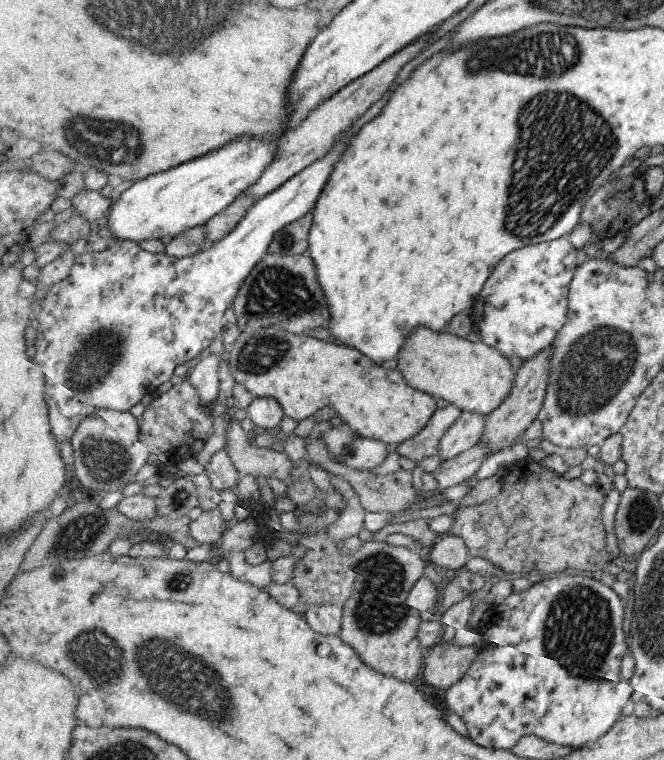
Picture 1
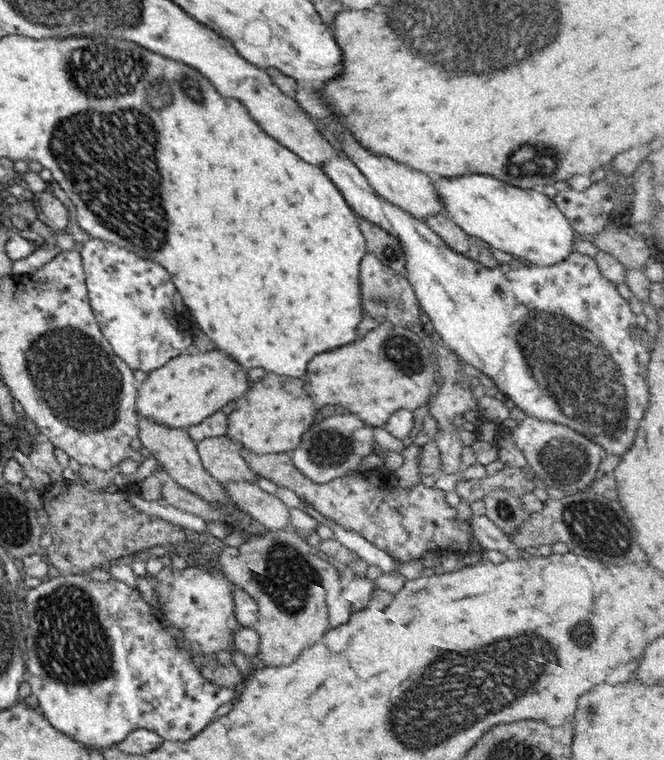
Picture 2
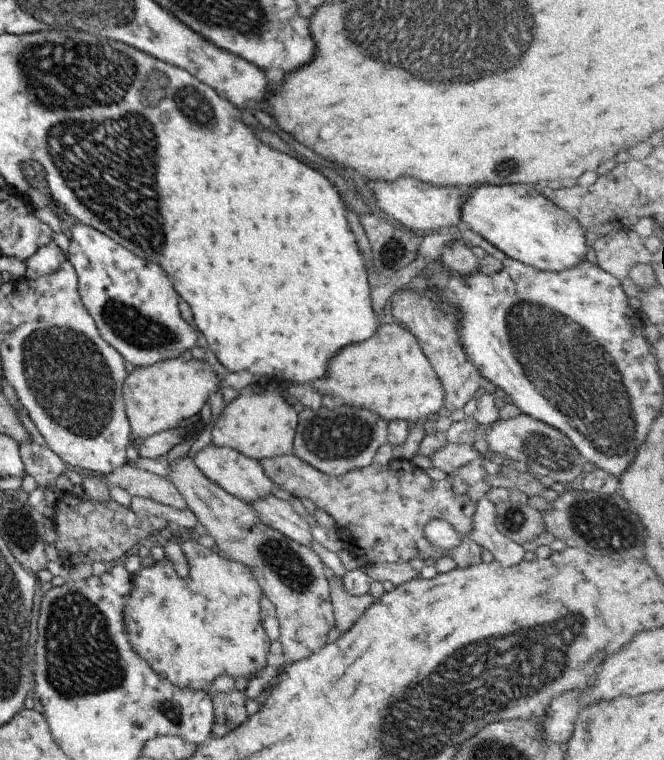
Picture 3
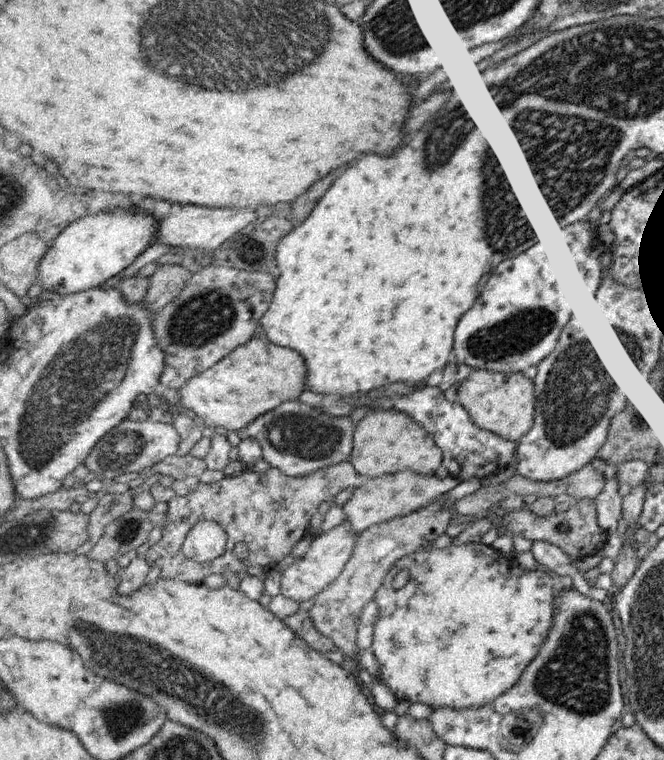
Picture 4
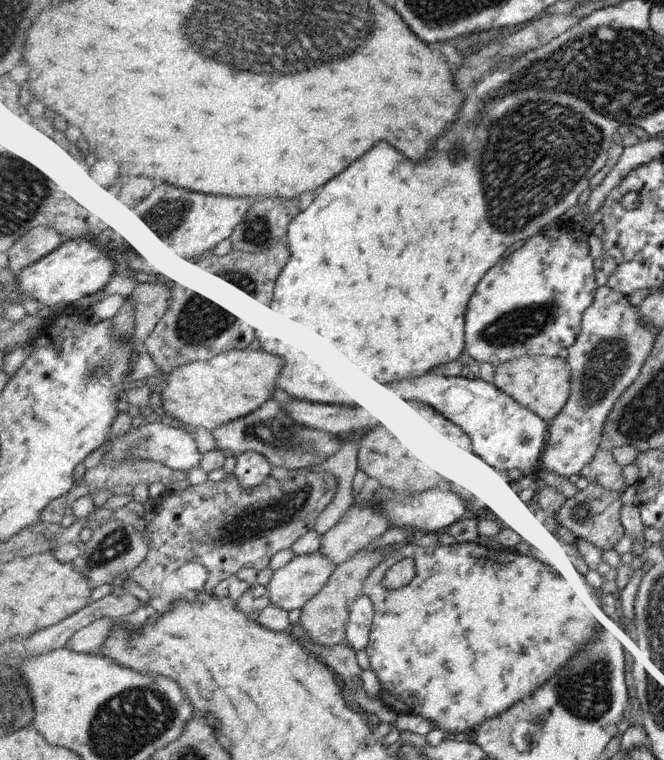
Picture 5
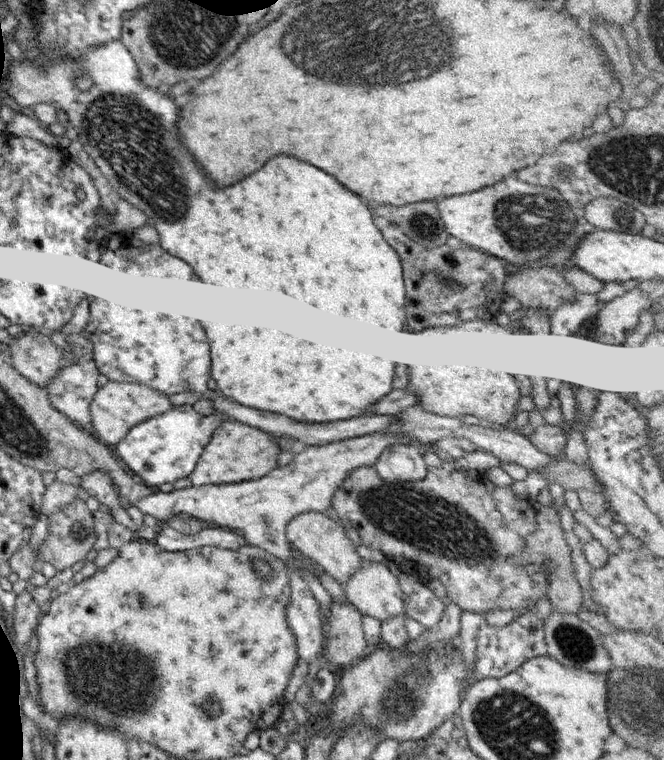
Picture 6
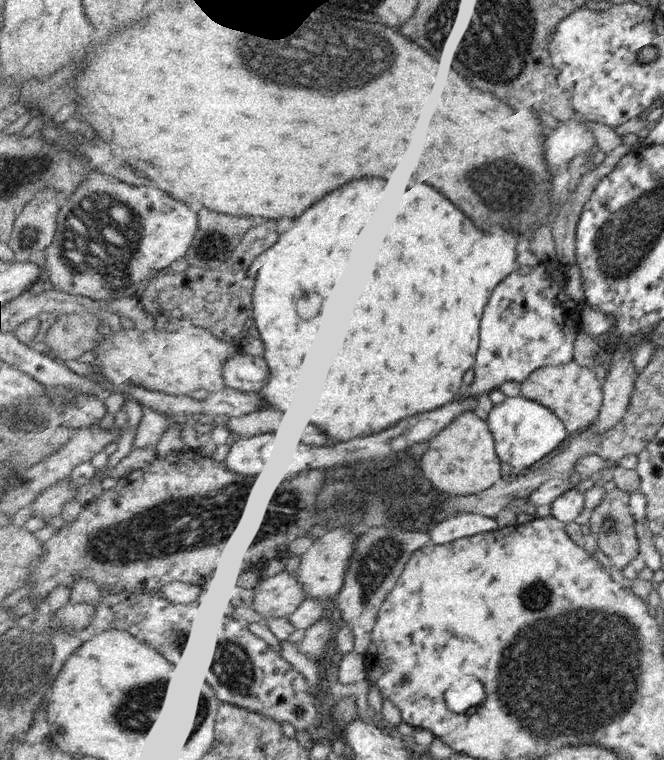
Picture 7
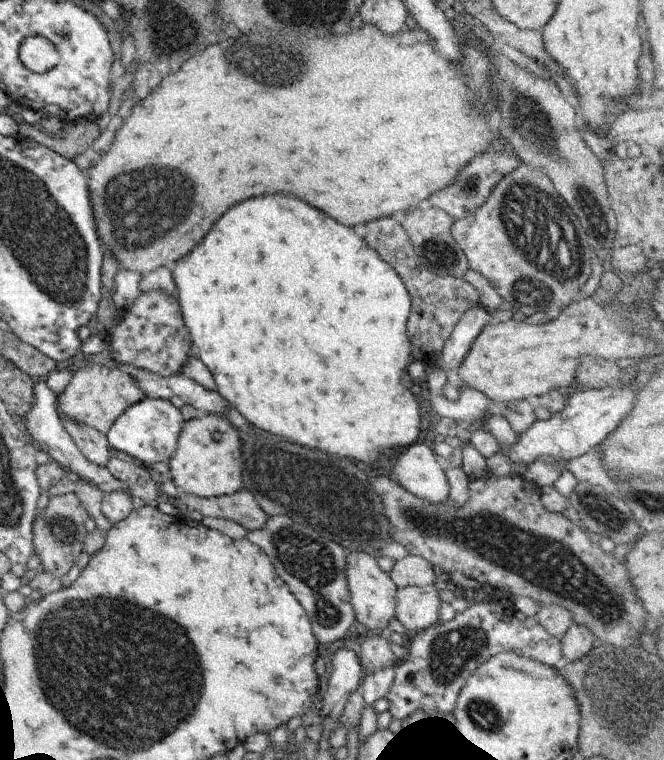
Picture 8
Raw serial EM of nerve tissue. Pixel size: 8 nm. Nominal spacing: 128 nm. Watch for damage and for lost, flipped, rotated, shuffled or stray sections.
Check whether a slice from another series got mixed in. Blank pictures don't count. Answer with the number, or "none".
none

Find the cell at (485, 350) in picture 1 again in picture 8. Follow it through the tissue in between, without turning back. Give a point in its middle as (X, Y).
(98, 392)

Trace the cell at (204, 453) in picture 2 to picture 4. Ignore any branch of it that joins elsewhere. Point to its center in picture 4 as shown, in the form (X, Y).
(383, 499)

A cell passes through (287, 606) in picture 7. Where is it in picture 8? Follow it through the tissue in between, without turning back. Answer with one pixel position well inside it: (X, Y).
(416, 608)

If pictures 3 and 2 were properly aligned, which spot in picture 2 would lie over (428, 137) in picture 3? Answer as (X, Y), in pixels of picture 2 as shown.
(435, 140)

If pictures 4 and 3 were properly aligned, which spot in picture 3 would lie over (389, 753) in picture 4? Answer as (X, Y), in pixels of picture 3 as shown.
(263, 747)

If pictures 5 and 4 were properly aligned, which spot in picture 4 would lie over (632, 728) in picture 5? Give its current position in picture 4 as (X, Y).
(626, 731)

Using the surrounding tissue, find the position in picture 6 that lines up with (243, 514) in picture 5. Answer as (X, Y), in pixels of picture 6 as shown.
(408, 505)

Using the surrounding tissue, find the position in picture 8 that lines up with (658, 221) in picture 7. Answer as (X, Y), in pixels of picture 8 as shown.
(20, 223)

